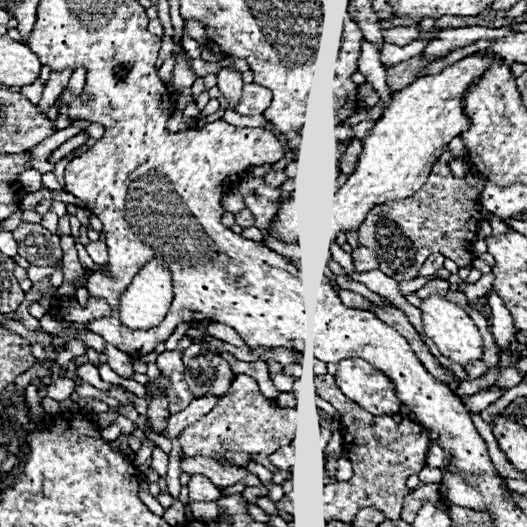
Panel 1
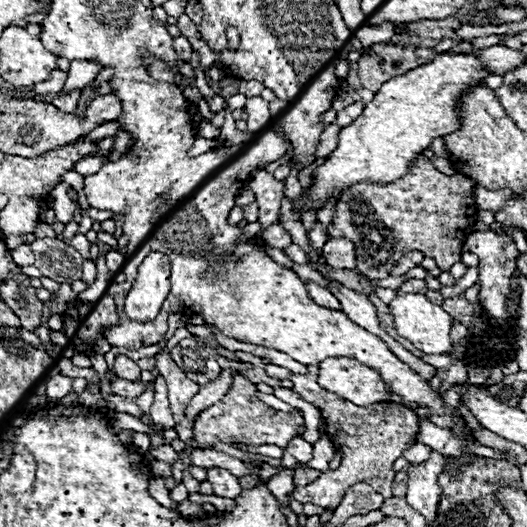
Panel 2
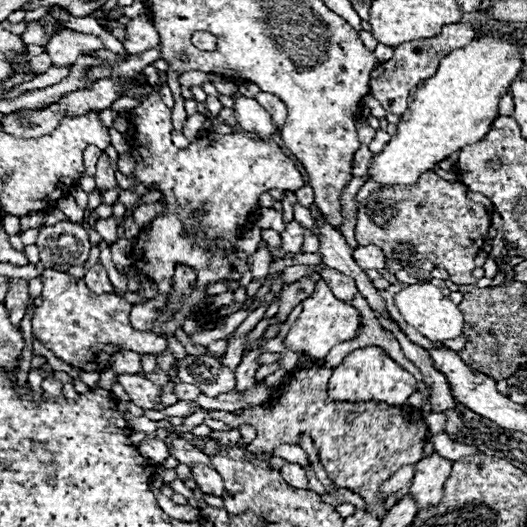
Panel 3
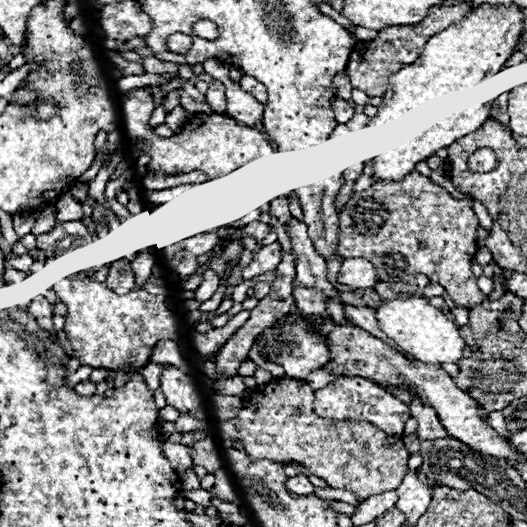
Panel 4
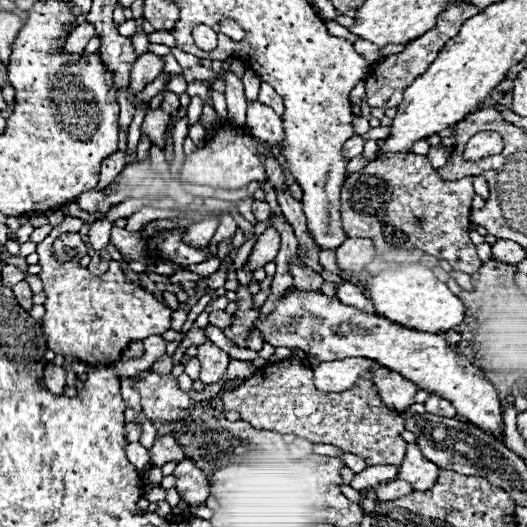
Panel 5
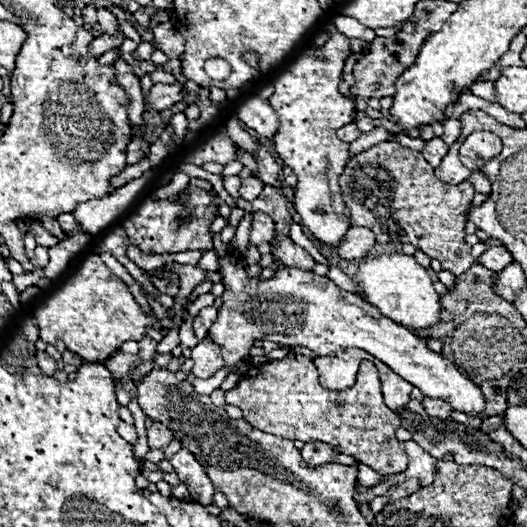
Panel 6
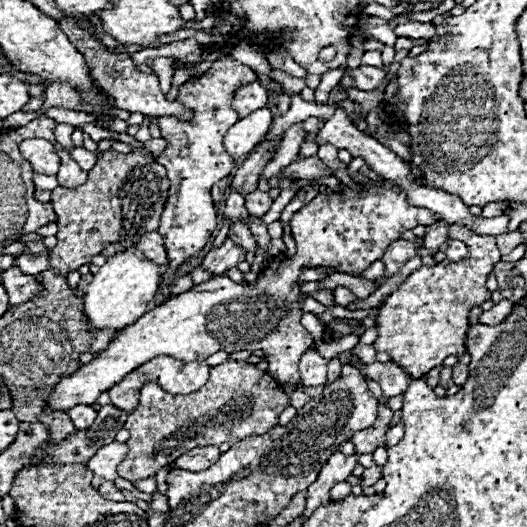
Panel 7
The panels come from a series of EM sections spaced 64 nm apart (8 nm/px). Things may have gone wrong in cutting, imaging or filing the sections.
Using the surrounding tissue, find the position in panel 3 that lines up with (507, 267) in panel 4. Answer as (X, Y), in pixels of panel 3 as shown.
(509, 256)

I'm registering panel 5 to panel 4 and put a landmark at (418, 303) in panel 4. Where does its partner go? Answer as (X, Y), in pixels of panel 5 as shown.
(417, 277)

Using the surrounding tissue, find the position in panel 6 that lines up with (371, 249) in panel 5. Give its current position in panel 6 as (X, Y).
(369, 242)

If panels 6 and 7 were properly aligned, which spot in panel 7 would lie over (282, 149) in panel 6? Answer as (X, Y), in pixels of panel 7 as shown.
(225, 165)

